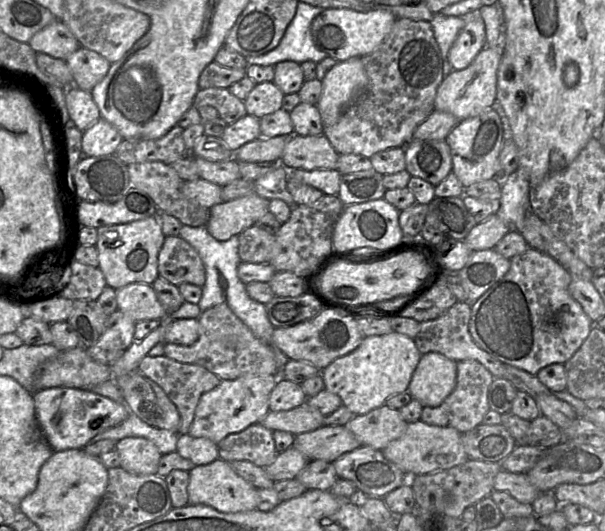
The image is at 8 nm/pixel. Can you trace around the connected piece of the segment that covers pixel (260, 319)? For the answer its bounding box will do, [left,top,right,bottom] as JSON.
[167,225,288,376]

